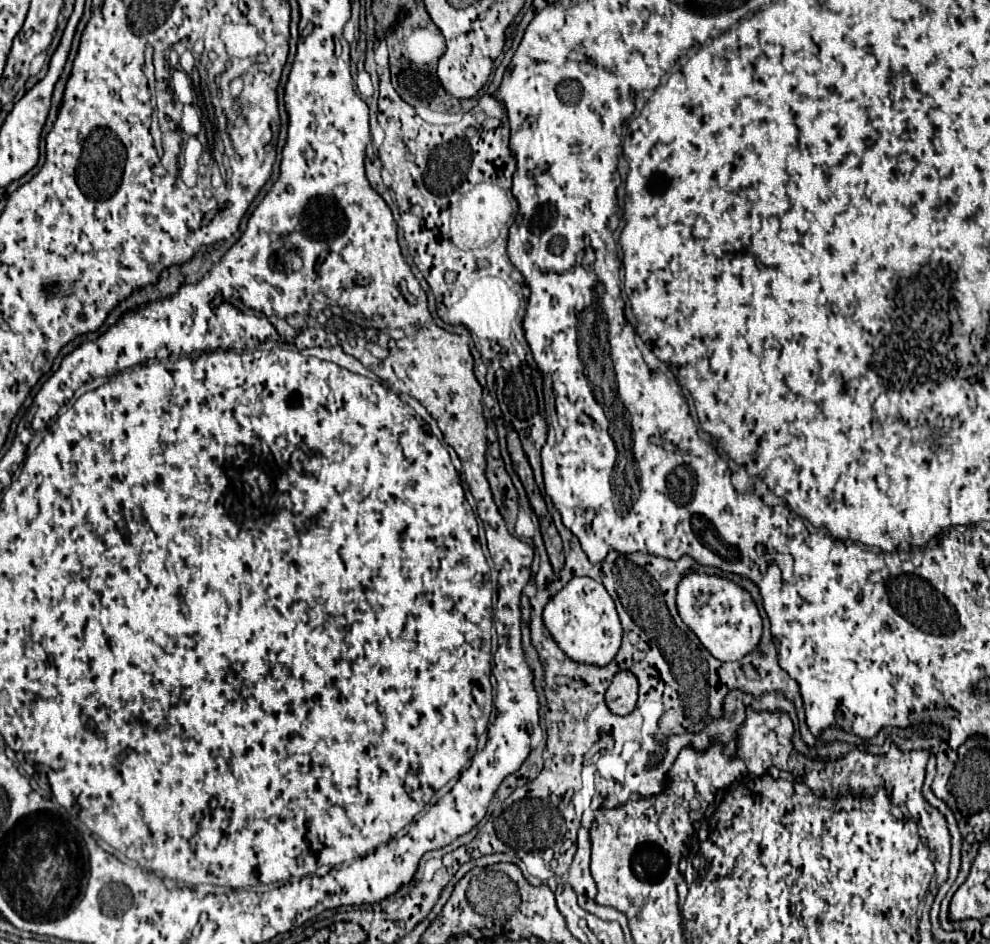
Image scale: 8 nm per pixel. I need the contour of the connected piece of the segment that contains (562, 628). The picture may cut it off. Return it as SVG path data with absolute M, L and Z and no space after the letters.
M574 577L544 607L544 625L558 647L576 663L606 667L622 643L622 625L608 591L590 577Z

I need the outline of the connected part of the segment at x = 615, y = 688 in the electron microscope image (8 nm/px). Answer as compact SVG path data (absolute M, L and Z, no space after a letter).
M620 671L606 691L608 709L614 715L628 715L634 711L638 699L638 681L632 673Z

